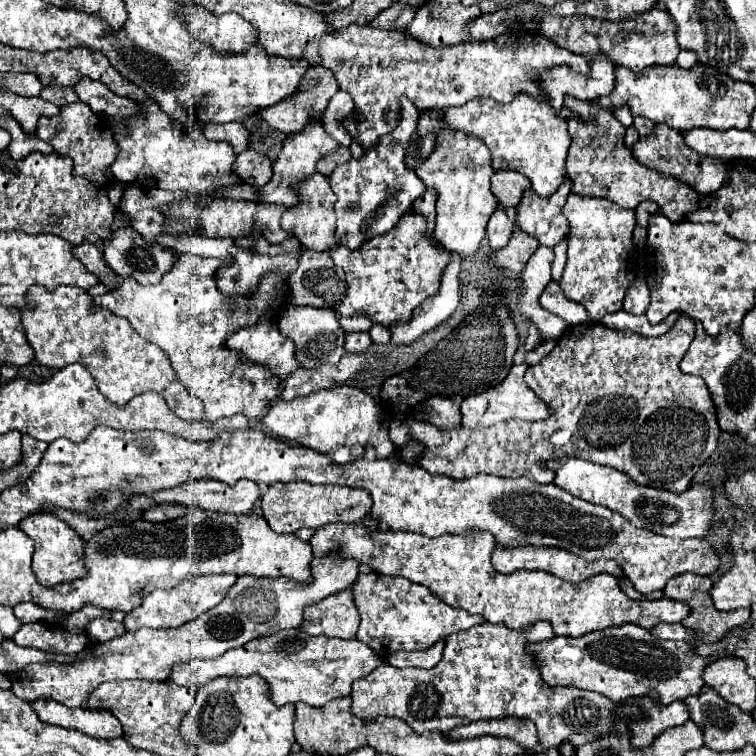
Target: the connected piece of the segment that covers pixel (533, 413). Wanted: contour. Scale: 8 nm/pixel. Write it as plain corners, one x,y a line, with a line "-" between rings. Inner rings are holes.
518,364
512,366
510,374
506,376
506,380
502,384
498,384
498,388
488,388
482,394
474,394
468,396
462,402
462,426
466,428
474,428
474,430
482,430
488,426
494,426
498,422
504,420
546,420
548,416
552,416
552,408
548,404
544,404
526,384
524,384
524,374
526,374
526,364

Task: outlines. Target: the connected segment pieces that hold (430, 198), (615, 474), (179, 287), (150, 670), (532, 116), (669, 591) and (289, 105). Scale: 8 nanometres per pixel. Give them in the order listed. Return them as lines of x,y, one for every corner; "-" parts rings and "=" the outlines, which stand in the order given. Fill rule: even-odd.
428,188
428,190
424,192
424,196
422,196
422,198
414,200
412,210
428,218
428,236
426,236
426,238
432,242
432,246
434,246
434,248
444,250
444,248
442,248
442,244
434,238
434,204
436,204
436,198
438,198
436,190
434,190
434,188
=
568,458
568,460
556,462
554,470
556,470
556,478
554,478
556,486
560,486
562,490
570,492
576,498
620,512
626,520
630,520
638,528
646,528
656,534
664,534
670,538
680,538
680,540
704,538
712,530
712,520
714,520
714,488
712,486
694,484
688,490
676,494
668,490
640,486
620,470
598,466
580,458
=
182,254
156,286
142,286
132,278
124,278
118,290
94,296
98,306
126,318
144,340
160,346
168,354
178,380
192,396
204,402
202,418
208,422
232,414
256,418
270,400
280,396
282,384
282,380
274,376
266,364
242,360
238,350
224,344
236,330
254,326
270,308
282,304
282,276
278,272
266,272
258,282
256,292
250,296
224,296
216,286
216,272
230,264
232,258
216,260
=
330,552
326,556
316,556
312,560
314,582
310,586
290,586
290,580
284,580
284,578
268,580
268,578
254,578
254,576
238,576
236,584
230,588
226,598
216,608
208,610
204,616
198,616
196,620
190,620
188,624
182,624
180,628
156,628
156,630
154,628
138,628
134,632
126,632
120,638
114,638
106,644
98,644
96,648
92,648
92,652
86,660
76,662
76,664
30,664
30,668
24,668
22,672
10,676
12,692
26,702
34,702
38,698
52,698
68,708
78,708
78,706
86,704
86,700
94,692
94,688
98,688
102,682
108,682
108,680
156,680
156,682
162,682
168,678
168,672
178,662
192,660
194,656
196,658
222,656
226,650
244,646
246,642
260,638
260,636
268,636
270,632
278,632
284,628
298,628
302,624
302,608
316,604
330,594
350,588
358,578
358,566
360,566
360,562
356,558
344,558
338,552
=
516,96
516,100
506,106
495,101
473,99
464,106
446,108
444,124
452,130
480,138
490,150
494,168
508,168
524,174
538,196
554,194
564,182
564,166
572,141
568,136
567,121
552,116
552,108
548,108
548,104
536,104
532,96
=
692,572
674,576
666,584
666,588
664,588
666,598
682,600
682,602
690,604
692,616
688,616
688,620
684,620
682,626
698,632
698,638
704,644
714,644
714,642
722,640
730,630
734,630
734,628
748,628
752,624
752,620
750,620
750,608
740,608
736,612
720,612
720,610
716,610
714,604
712,604
712,598
710,598
710,588
712,588
712,580
708,576
698,576
698,574
692,574
=
312,66
308,76
304,76
304,88
300,88
300,96
296,96
296,100
284,100
264,108
260,110
260,116
272,128
290,136
302,132
308,122
318,118
338,90
338,82
328,68

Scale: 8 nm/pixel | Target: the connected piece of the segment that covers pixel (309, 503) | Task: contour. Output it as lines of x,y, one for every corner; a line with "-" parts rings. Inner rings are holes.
294,480
288,484
276,482
262,494
264,518
276,532
296,532
300,528
320,528
326,524
358,524
372,508
372,498
360,488
348,486
324,486

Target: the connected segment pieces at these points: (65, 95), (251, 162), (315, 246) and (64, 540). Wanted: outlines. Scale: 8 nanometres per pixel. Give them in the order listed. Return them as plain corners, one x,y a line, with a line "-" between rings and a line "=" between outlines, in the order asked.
46,86
42,90
40,98
52,102
54,106
64,106
64,104
70,104
70,102
78,102
78,96
76,96
74,88
52,88
52,86
=
248,150
248,152
242,152
234,166
232,166
232,172
236,172
236,176
246,182
246,184
252,184
252,186
264,186
270,182
270,176
272,176
272,162
264,156
264,154
258,154
254,150
=
314,172
306,180
298,182
294,186
294,190
298,192
300,202
282,214
282,220
280,220
282,230
288,232
290,236
296,236
302,242
302,246
308,250
316,250
316,252
330,250
336,244
336,238
334,238
336,218
332,216
332,204
336,202
336,196
332,196
332,188
328,184
328,178
=
32,514
28,518
24,518
18,528
30,536
34,540
34,558
32,558
32,570
38,578
38,582
42,586
54,588
58,584
64,582
72,582
76,578
86,578
86,566
84,566
84,542
80,540
80,536
64,522
60,522
60,518
52,516
52,514

